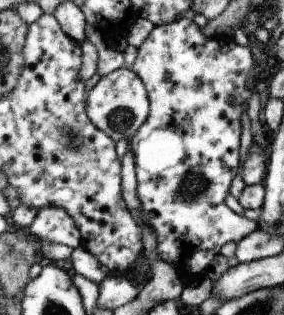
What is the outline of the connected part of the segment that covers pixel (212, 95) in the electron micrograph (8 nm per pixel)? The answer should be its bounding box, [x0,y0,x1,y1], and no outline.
[129,18,261,286]

